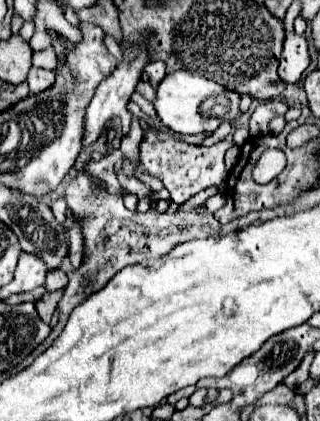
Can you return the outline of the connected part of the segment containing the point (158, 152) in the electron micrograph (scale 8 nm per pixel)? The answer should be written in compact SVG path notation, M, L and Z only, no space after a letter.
M147 128L145 136L141 140L141 146L139 146L139 158L135 162L129 158L123 158L121 170L129 178L135 176L135 172L157 176L161 182L165 182L165 188L171 192L173 202L183 204L191 196L195 196L197 192L207 190L211 186L219 186L225 182L227 170L225 170L223 158L231 146L237 146L231 138L221 140L213 146L193 146L193 144L179 142L179 140L171 138L169 134L157 130L157 128Z

